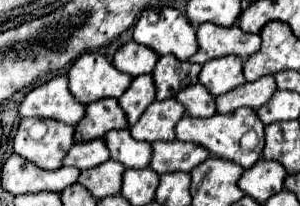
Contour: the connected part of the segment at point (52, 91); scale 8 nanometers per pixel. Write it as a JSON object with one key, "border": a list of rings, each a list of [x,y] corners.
{"border":[[[56,75],[48,83],[32,89],[20,105],[22,117],[56,119],[68,125],[76,125],[84,117],[84,111],[86,107],[70,93],[66,75]]]}

